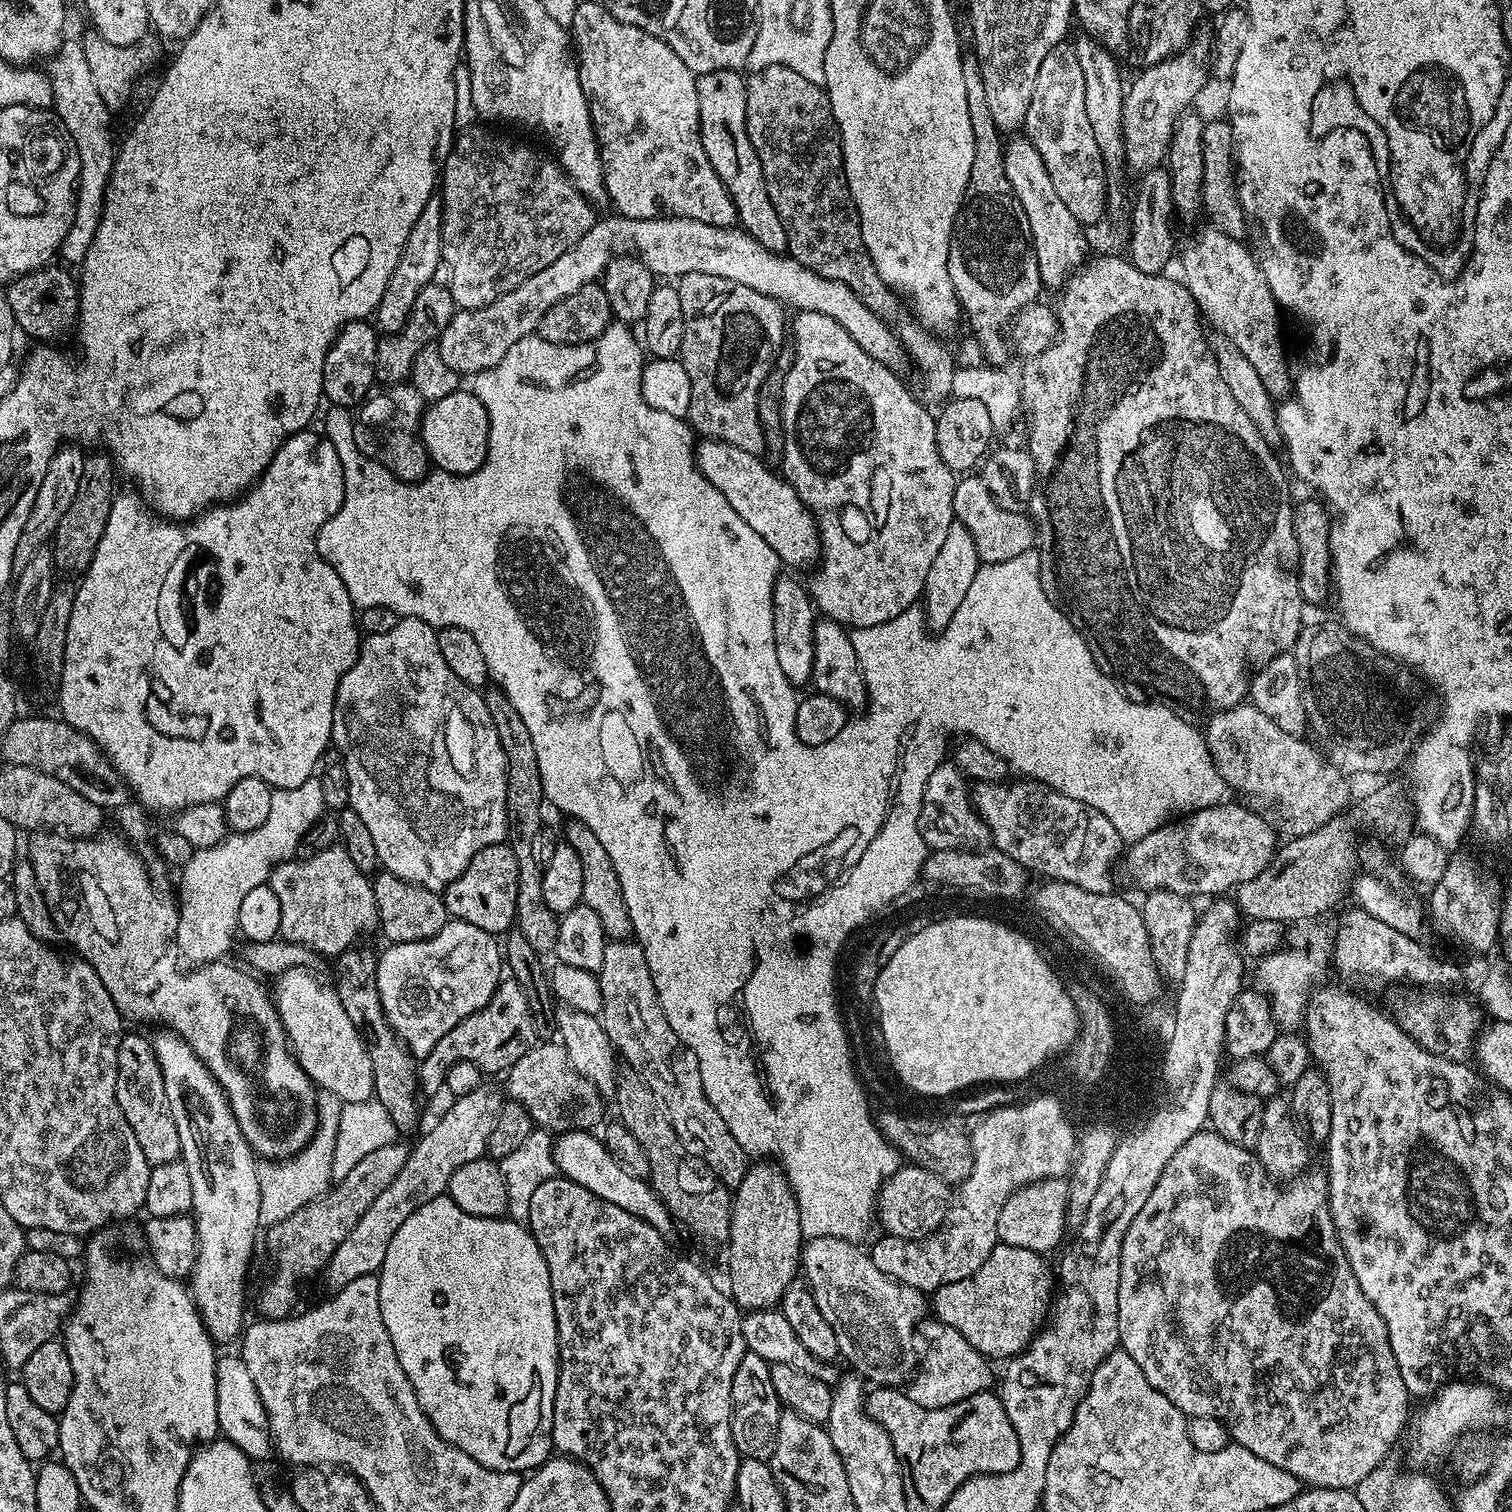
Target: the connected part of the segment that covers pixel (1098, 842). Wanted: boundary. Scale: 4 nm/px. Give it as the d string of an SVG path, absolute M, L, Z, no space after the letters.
M1012 778L998 784L977 783L970 795L976 813L986 822L991 843L998 851L1010 854L1010 858L1027 868L1029 873L1036 875L1037 872L1040 878L1070 882L1094 894L1113 891L1112 867L1115 864L1117 867L1126 844L1106 814L1098 814L1094 806L1086 806L1086 802L1078 802L1078 798L1051 791L1046 785L1027 778Z

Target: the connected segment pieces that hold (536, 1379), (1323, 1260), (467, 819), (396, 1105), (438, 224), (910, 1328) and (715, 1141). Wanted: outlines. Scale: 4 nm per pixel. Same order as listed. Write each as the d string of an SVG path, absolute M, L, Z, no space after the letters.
M445 1194L414 1210L414 1214L410 1214L410 1218L398 1226L398 1234L394 1234L394 1238L390 1238L390 1246L386 1246L386 1258L378 1275L378 1298L382 1306L382 1322L386 1322L386 1334L390 1334L390 1342L394 1342L394 1354L398 1362L402 1362L402 1370L406 1370L406 1378L410 1378L410 1386L414 1386L418 1406L436 1433L458 1450L470 1454L474 1462L490 1470L524 1474L539 1468L553 1451L552 1419L560 1373L560 1347L554 1318L554 1298L550 1290L550 1270L546 1266L546 1258L542 1258L542 1250L538 1250L538 1242L527 1227L509 1218L466 1214L466 1210L462 1210Z
M1215 1130L1195 1132L1184 1143L1182 1150L1178 1150L1178 1154L1174 1154L1174 1158L1170 1158L1170 1162L1166 1162L1166 1170L1162 1170L1162 1178L1158 1178L1154 1190L1150 1190L1150 1198L1146 1198L1142 1210L1138 1210L1138 1214L1134 1214L1134 1222L1130 1222L1130 1226L1126 1230L1126 1238L1122 1238L1122 1258L1120 1259L1122 1274L1118 1282L1118 1334L1120 1335L1120 1348L1126 1354L1130 1354L1130 1358L1134 1358L1134 1362L1138 1362L1142 1374L1146 1374L1146 1382L1150 1382L1150 1386L1154 1386L1154 1390L1166 1394L1166 1398L1170 1398L1170 1402L1174 1402L1174 1406L1178 1406L1178 1410L1182 1410L1185 1416L1189 1418L1194 1416L1218 1418L1227 1428L1231 1443L1240 1444L1246 1450L1250 1450L1250 1454L1258 1454L1258 1458L1263 1458L1264 1461L1270 1462L1273 1466L1278 1466L1278 1470L1286 1470L1286 1474L1294 1474L1300 1480L1301 1485L1313 1488L1355 1489L1356 1484L1360 1483L1362 1478L1365 1478L1372 1470L1388 1460L1392 1452L1390 1450L1396 1444L1396 1439L1404 1432L1404 1423L1408 1420L1410 1397L1406 1390L1406 1382L1402 1382L1402 1370L1398 1370L1398 1358L1394 1358L1394 1350L1390 1350L1390 1334L1386 1330L1386 1322L1382 1322L1382 1314L1378 1314L1378 1310L1372 1305L1370 1298L1366 1298L1366 1294L1362 1294L1362 1286L1358 1286L1358 1278L1354 1276L1354 1270L1350 1270L1350 1262L1342 1250L1340 1239L1336 1237L1332 1215L1328 1209L1328 1177L1323 1171L1310 1171L1297 1175L1300 1177L1289 1188L1280 1189L1275 1184L1277 1181L1273 1179L1267 1169L1261 1167L1256 1156L1249 1149L1222 1138Z
M406 616L397 619L394 630L386 630L386 634L365 635L363 637L358 658L354 662L354 666L350 666L348 673L340 679L340 685L336 691L334 722L332 723L332 744L334 748L337 748L341 752L337 753L339 753L344 761L344 769L346 770L346 778L348 779L349 805L358 814L358 818L362 818L362 822L370 830L370 835L374 837L374 846L378 850L379 867L383 871L394 874L406 882L414 882L431 892L443 893L444 889L450 886L450 882L454 882L454 878L458 878L458 874L462 874L462 870L466 870L466 866L470 866L470 858L474 858L474 854L478 854L478 850L482 850L486 846L505 843L508 835L508 819L506 818L506 754L502 754L502 742L498 742L498 730L494 730L494 722L490 718L490 710L486 710L486 702L483 695L477 689L471 688L466 682L462 682L458 678L458 674L454 674L454 670L450 670L450 666L446 666L446 658L442 658L442 650L438 650L438 638L436 634L437 629L431 628L426 622L422 622L413 616Z
M350 947L335 957L334 987L346 1014L350 1014L350 1022L354 1022L356 1028L362 1029L364 1043L368 1045L370 1062L374 1066L374 1099L386 1106L386 1114L390 1114L394 1126L401 1133L412 1132L420 1120L415 1100L415 1096L418 1096L418 1060L388 1025L388 1017L382 1010L376 981L377 953L360 947Z
M433 194L422 206L422 214L418 214L414 226L406 238L406 246L402 246L402 254L398 254L398 266L394 266L394 274L390 274L390 282L386 282L386 290L382 293L382 302L378 302L374 313L374 324L381 333L400 332L406 324L406 318L414 306L414 298L418 298L422 286L432 283L432 279L442 268L442 206L439 195Z
M823 1236L822 1238L809 1239L802 1248L802 1276L810 1288L814 1290L818 1289L818 1299L824 1309L824 1317L828 1319L830 1326L836 1335L836 1341L840 1347L840 1356L843 1357L843 1359L848 1359L849 1362L857 1368L853 1369L855 1369L865 1381L871 1382L871 1380L873 1380L871 1383L876 1386L900 1386L913 1375L914 1369L918 1364L918 1348L916 1352L916 1340L918 1344L918 1325L926 1316L926 1296L925 1293L918 1291L914 1286L906 1286L902 1282L898 1282L894 1278L882 1274L882 1270L878 1270L878 1266L874 1266L871 1255L869 1255L865 1249L863 1252L860 1247L861 1245L859 1243L843 1240L842 1238Z
M635 939L609 940L606 954L602 954L602 966L599 970L600 985L602 986L602 1002L604 1010L602 1023L606 1034L612 1040L612 1047L622 1057L623 1063L632 1067L639 1074L646 1086L654 1090L654 1098L662 1102L678 1138L688 1147L694 1156L699 1156L723 1184L734 1190L746 1178L746 1170L750 1163L748 1153L738 1146L738 1138L730 1134L730 1126L722 1122L722 1114L714 1110L710 1098L706 1098L706 1090L702 1090L702 1070L698 1070L698 1058L694 1058L694 1050L674 1034L674 1026L666 1022L666 1014L660 1005L660 999L654 986L654 978L650 974L650 966L646 962L644 948Z

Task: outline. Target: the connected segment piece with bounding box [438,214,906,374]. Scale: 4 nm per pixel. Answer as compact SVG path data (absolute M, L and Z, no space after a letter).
M619 214L611 215L605 220L604 217L597 219L596 224L590 226L590 230L586 230L586 234L582 234L582 238L578 238L578 242L570 246L570 250L566 250L566 254L554 258L554 262L550 262L546 270L538 270L538 274L526 278L522 286L514 286L510 294L502 294L502 298L490 302L490 306L457 310L438 337L442 362L446 362L446 366L450 366L450 370L454 370L457 374L465 374L464 372L475 374L485 372L487 368L493 368L504 357L506 350L514 346L514 342L533 335L539 329L540 319L544 317L546 310L550 310L550 306L562 302L562 298L570 298L570 294L578 294L582 286L597 283L603 277L604 270L613 256L634 253L656 278L672 278L668 276L679 278L686 274L714 274L718 278L730 278L730 282L742 282L742 286L750 286L750 290L758 290L758 294L766 294L785 305L793 304L793 309L801 312L826 314L826 318L834 318L834 322L838 322L838 326L842 326L842 330L846 330L846 334L850 334L850 338L854 338L854 342L858 342L858 346L862 346L862 350L866 350L870 358L882 362L893 370L900 370L900 367L906 364L904 345L900 343L899 335L893 329L892 332L888 329L891 328L889 321L874 314L874 310L870 310L870 306L866 306L866 302L862 302L862 298L858 298L858 294L854 294L850 286L842 282L834 282L830 278L822 278L822 274L814 274L814 270L802 266L802 262L798 262L790 255L766 250L766 246L762 246L739 227L723 228L681 216L659 216L649 220L635 220Z

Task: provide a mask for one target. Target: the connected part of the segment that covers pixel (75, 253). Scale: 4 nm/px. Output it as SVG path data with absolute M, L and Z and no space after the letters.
M66 38L60 44L55 57L47 63L46 74L52 86L53 109L66 126L79 156L80 170L76 188L75 214L71 220L70 230L66 232L59 250L61 259L64 258L67 265L79 266L84 263L101 222L105 190L108 188L109 176L112 173L112 167L108 165L108 155L116 153L116 140L115 138L113 140L110 134L111 122L114 118L98 94L79 39Z

